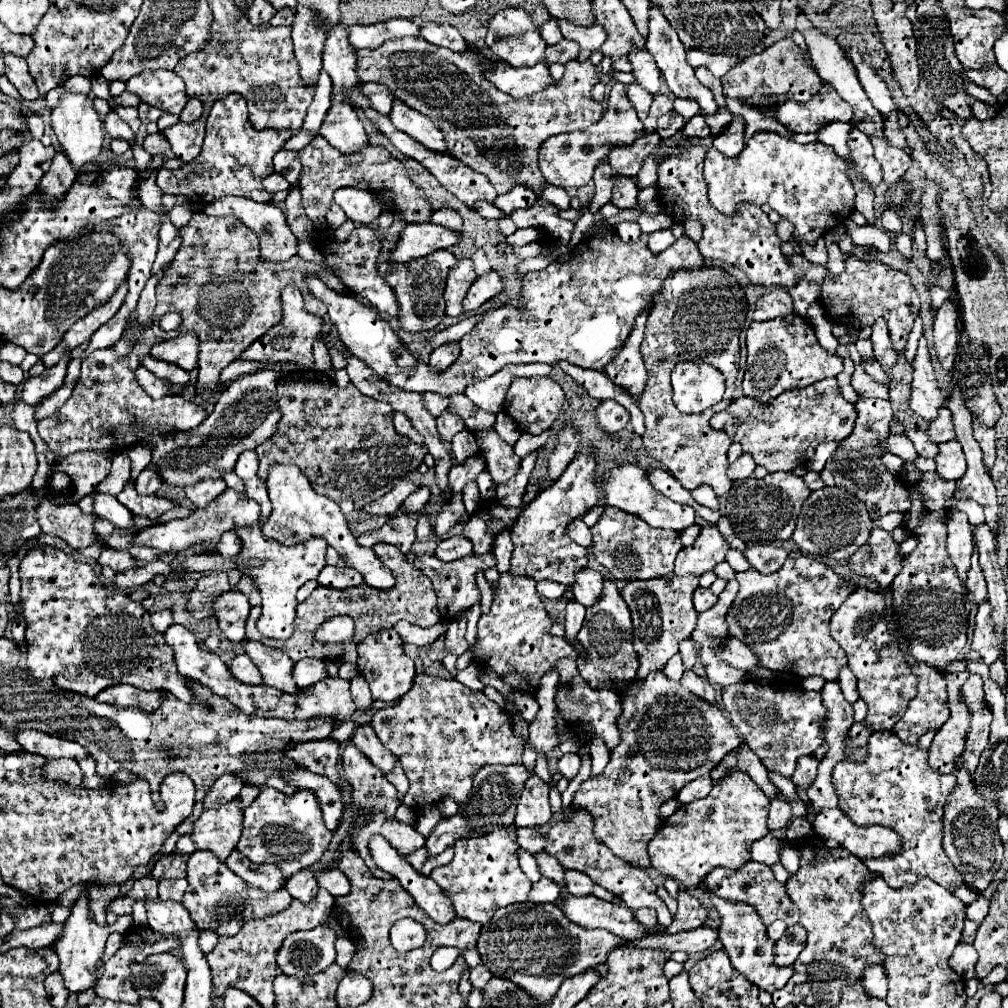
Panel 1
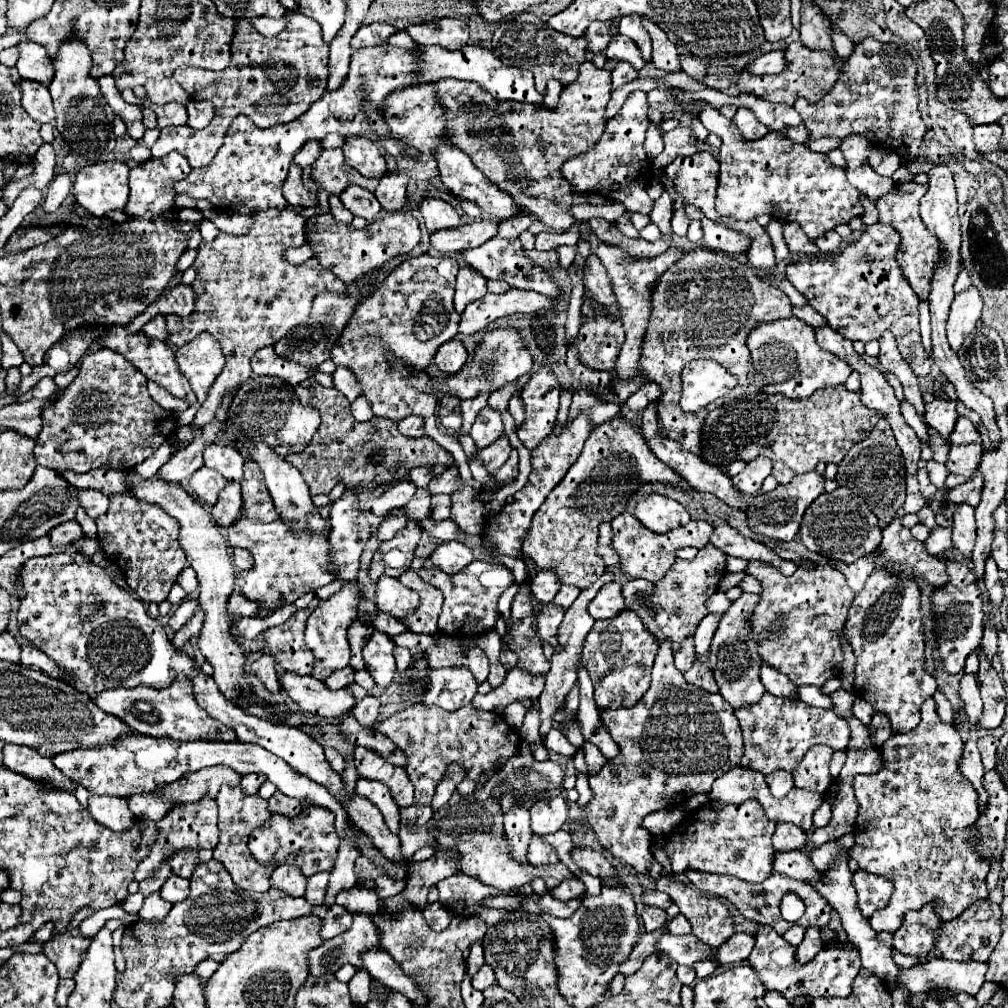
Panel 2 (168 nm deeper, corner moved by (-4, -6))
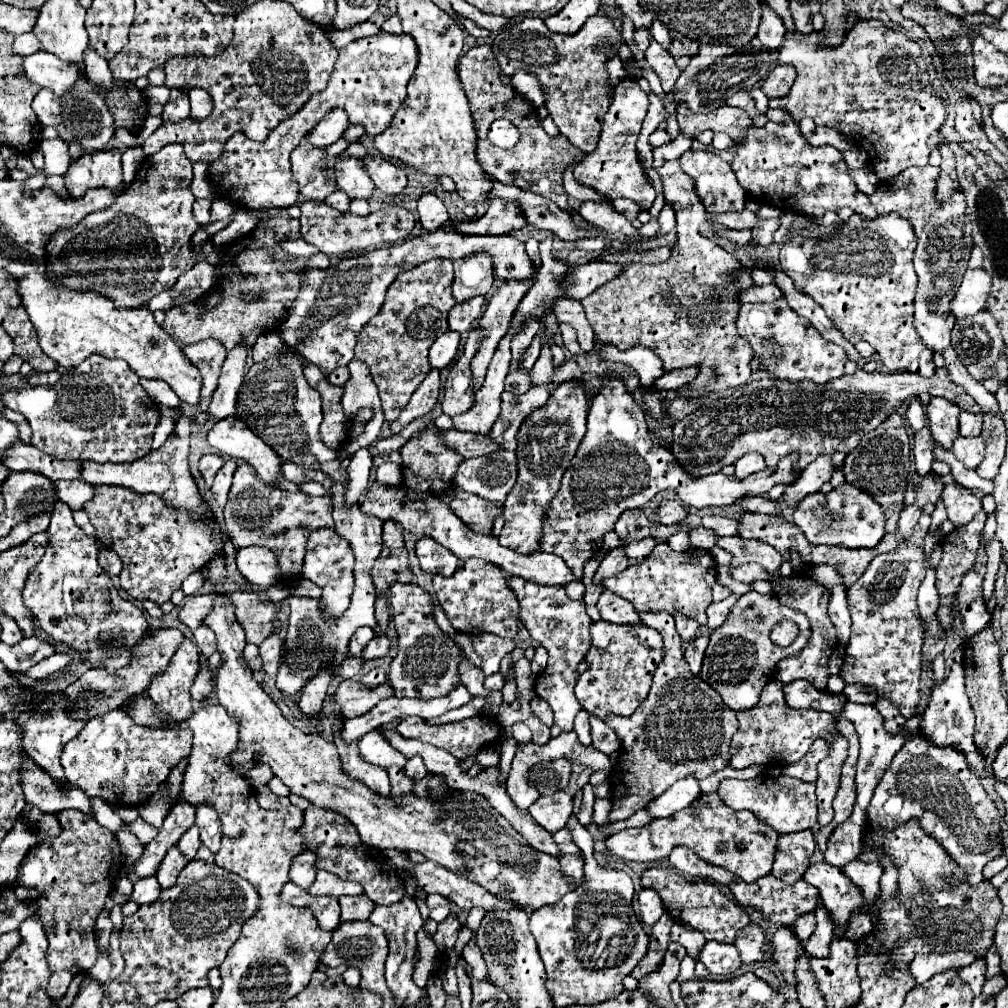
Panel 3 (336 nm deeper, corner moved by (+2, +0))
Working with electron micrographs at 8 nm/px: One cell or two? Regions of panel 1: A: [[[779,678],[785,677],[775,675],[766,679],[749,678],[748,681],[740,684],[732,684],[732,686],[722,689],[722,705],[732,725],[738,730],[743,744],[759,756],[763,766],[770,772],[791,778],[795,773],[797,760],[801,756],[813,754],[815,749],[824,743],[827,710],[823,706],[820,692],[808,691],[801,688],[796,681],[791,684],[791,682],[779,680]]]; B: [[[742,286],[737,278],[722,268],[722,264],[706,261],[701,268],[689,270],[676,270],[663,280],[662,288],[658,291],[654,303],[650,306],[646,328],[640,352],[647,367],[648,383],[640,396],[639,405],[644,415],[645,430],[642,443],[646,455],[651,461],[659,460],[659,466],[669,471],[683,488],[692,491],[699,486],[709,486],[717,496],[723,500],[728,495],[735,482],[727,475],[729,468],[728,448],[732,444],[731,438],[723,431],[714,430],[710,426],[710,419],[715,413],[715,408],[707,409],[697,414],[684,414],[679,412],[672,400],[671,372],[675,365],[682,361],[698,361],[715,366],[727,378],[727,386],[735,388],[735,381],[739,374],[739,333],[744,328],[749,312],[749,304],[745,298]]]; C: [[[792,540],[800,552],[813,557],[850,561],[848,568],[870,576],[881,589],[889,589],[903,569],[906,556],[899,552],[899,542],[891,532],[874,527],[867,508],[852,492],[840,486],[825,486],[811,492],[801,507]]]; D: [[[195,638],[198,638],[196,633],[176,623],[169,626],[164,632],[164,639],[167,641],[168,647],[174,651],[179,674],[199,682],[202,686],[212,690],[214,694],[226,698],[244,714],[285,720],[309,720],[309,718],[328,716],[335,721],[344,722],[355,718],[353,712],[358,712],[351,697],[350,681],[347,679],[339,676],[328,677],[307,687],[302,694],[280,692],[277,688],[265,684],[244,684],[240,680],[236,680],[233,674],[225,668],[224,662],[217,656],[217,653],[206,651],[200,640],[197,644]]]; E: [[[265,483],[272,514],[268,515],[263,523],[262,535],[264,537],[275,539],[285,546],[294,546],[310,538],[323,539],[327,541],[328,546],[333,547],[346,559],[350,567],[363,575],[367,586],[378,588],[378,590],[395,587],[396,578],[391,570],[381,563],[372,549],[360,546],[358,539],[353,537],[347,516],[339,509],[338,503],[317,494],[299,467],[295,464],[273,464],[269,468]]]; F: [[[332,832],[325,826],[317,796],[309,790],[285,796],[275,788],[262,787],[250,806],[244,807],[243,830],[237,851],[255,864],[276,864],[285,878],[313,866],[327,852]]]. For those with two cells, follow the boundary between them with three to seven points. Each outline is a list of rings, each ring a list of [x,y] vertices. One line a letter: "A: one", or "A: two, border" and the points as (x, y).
A: one
B: one
C: two, border (874, 527), (867, 541), (848, 559)
D: one
E: one
F: one

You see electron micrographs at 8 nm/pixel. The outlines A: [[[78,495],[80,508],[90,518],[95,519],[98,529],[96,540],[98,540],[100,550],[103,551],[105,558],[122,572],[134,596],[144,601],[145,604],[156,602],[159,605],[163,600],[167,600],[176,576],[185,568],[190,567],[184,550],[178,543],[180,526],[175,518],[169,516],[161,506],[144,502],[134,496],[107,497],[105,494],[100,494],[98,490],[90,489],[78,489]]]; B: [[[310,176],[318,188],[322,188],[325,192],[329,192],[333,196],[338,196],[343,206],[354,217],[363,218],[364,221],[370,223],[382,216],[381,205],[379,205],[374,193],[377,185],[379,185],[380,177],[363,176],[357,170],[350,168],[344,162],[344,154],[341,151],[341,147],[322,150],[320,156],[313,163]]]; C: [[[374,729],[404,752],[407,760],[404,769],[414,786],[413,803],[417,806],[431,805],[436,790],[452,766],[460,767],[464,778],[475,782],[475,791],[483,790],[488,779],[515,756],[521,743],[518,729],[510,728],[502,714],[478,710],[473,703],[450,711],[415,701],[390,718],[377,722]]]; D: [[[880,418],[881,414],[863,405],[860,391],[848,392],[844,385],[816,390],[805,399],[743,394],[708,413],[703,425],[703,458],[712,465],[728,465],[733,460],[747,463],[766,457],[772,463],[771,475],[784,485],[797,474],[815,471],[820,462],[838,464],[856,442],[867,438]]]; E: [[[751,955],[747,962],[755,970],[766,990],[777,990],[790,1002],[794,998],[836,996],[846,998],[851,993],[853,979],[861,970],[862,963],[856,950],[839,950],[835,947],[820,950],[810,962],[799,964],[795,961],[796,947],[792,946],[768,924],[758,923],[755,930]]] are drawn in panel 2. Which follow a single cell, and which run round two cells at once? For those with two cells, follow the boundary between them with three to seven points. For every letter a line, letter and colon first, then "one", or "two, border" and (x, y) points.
A: two, border (109, 497), (106, 512), (95, 519)
B: two, border (373, 191), (360, 185), (351, 184), (339, 196)
C: one
D: one
E: one

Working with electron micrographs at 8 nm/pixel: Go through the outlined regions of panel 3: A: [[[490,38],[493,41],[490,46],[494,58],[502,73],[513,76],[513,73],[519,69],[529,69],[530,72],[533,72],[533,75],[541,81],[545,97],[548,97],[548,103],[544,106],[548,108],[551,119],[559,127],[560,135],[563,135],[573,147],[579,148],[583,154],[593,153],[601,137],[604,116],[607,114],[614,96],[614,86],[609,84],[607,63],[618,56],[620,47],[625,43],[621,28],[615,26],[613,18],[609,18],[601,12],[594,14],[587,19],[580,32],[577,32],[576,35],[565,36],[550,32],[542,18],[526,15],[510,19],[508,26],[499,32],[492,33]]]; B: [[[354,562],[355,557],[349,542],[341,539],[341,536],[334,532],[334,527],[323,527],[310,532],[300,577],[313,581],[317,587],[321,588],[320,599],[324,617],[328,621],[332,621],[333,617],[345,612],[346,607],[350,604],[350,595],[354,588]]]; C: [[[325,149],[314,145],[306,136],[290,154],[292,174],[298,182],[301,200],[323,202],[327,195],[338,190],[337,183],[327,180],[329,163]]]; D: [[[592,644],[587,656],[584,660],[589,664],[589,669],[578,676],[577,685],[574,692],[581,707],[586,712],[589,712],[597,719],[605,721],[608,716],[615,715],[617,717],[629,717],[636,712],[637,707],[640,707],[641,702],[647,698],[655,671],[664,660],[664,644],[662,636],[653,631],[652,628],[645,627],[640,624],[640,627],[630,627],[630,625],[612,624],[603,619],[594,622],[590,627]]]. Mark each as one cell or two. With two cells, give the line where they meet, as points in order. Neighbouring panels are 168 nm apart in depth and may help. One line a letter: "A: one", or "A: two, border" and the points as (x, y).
A: one
B: one
C: one
D: one

